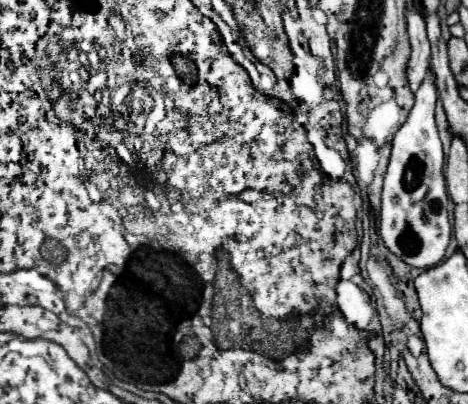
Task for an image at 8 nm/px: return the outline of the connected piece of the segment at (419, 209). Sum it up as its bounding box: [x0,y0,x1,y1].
[380,69,450,267]

